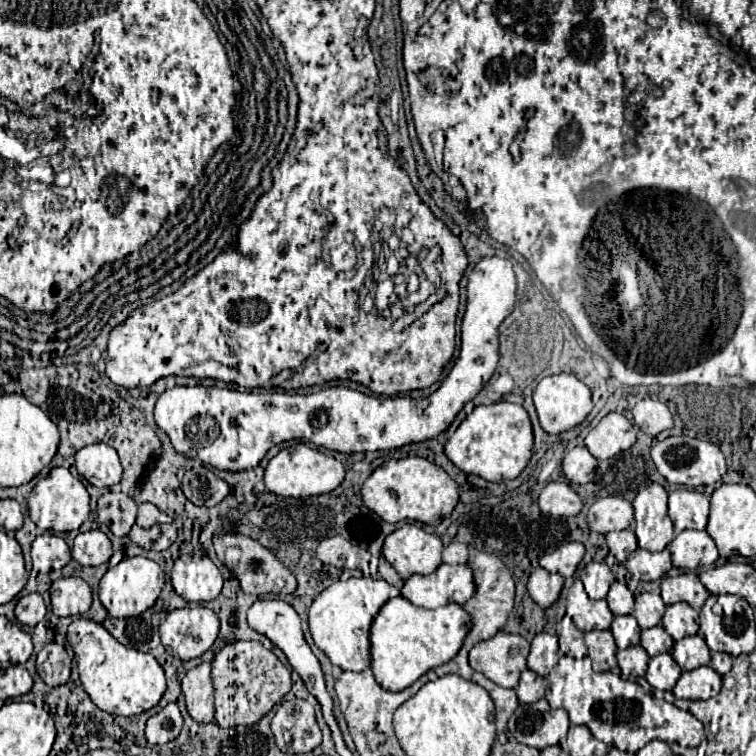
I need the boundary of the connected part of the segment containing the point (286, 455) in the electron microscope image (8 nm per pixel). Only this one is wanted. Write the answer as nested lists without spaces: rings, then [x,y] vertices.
[[[296,442],[294,446],[288,446],[280,450],[266,466],[264,470],[264,484],[272,494],[290,496],[290,498],[306,498],[316,494],[332,492],[336,486],[340,486],[344,480],[344,466],[334,456],[328,456],[320,450],[314,450],[306,446],[304,442]]]

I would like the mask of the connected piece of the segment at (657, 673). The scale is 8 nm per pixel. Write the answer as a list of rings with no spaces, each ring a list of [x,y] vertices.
[[[664,652],[658,656],[652,656],[648,662],[648,670],[646,670],[646,680],[658,688],[658,690],[672,690],[674,684],[678,682],[678,678],[682,676],[680,666],[674,662],[672,654]]]

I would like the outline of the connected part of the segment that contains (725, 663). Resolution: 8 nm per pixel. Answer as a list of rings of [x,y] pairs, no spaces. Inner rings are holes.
[[[712,654],[712,662],[710,666],[718,672],[718,674],[726,674],[732,668],[732,658],[728,654]]]

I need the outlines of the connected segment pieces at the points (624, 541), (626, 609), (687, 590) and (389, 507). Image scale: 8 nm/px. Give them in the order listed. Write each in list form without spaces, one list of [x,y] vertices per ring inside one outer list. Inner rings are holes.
[[[634,530],[610,532],[610,534],[606,536],[606,542],[608,542],[610,554],[614,554],[618,562],[626,562],[626,558],[638,548],[638,542],[636,542],[636,534],[634,534]]]
[[[614,582],[610,586],[610,592],[606,596],[606,602],[612,610],[612,614],[632,614],[634,612],[634,596],[632,592],[628,590],[626,584],[620,584],[620,582]]]
[[[678,574],[662,578],[662,600],[664,604],[688,602],[694,610],[700,610],[708,600],[710,592],[704,588],[696,574]]]
[[[402,458],[390,460],[378,466],[362,486],[362,500],[368,510],[376,512],[386,522],[422,522],[438,526],[446,516],[452,514],[458,502],[458,484],[434,462],[426,458]]]

